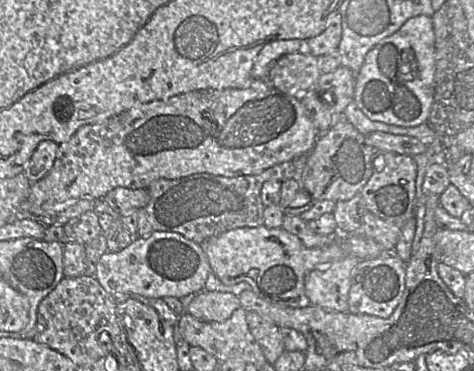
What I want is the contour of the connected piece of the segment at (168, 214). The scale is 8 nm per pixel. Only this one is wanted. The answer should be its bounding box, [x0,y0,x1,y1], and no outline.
[138,157,299,244]

